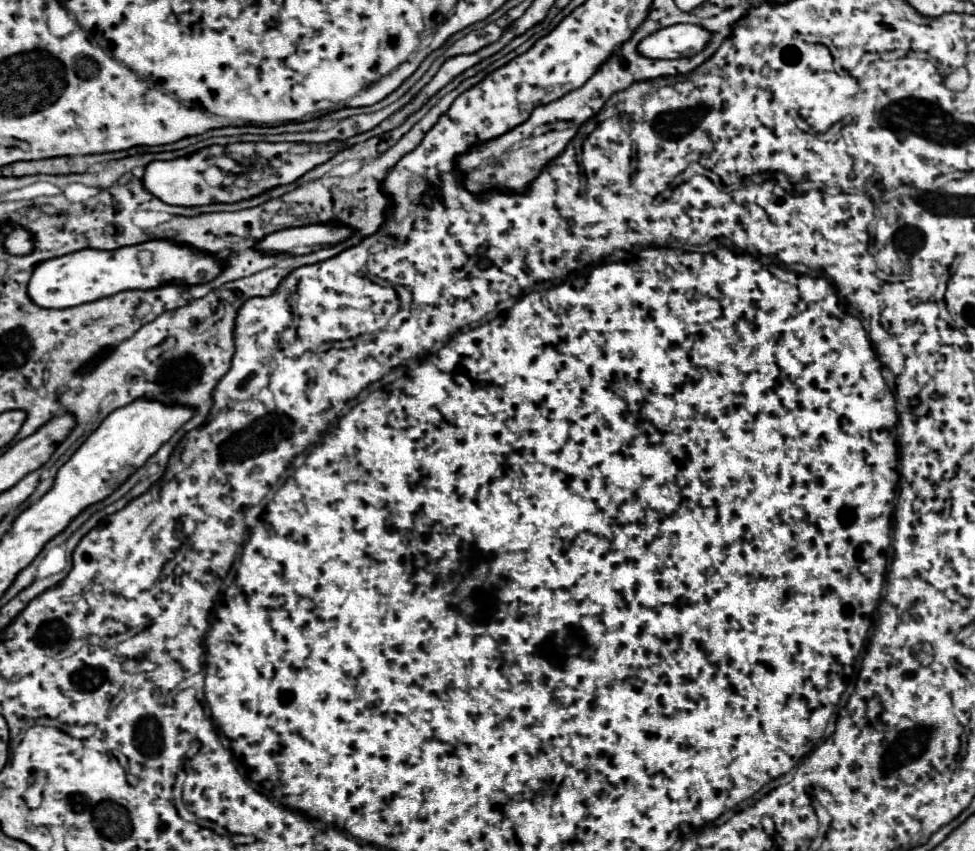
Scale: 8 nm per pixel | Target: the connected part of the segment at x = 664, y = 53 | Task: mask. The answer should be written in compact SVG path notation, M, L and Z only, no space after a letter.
M675 24L643 38L637 44L637 52L647 58L685 58L701 52L701 48L705 48L705 40L709 40L709 32L701 32L701 28L697 28L695 24Z

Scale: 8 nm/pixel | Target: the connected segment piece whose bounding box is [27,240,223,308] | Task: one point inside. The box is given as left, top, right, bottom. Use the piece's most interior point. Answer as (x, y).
(67, 281)

